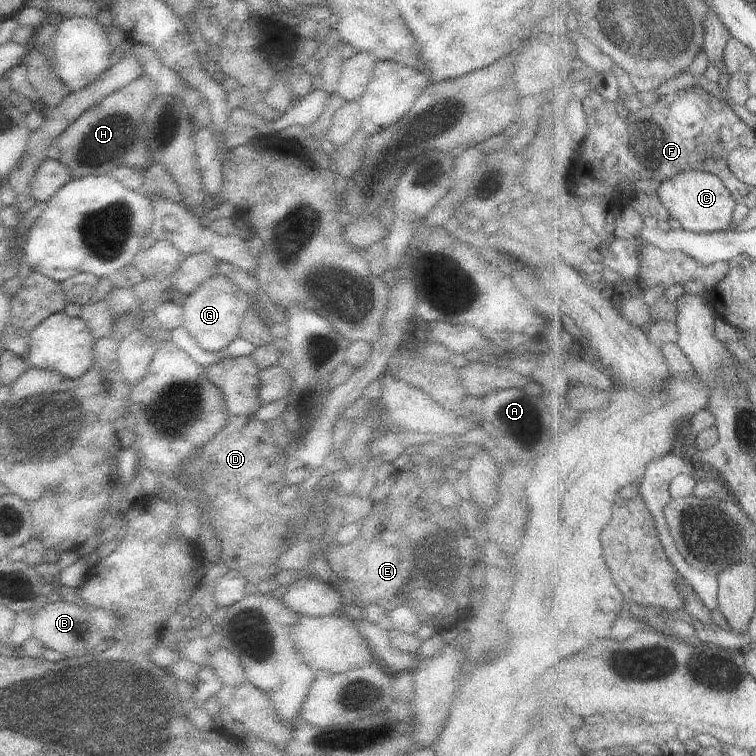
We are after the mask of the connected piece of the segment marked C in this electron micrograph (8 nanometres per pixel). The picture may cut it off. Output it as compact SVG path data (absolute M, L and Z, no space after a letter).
M689 170L658 183L657 190L670 216L678 220L683 229L703 234L732 228L731 220L738 202L720 176L707 171Z

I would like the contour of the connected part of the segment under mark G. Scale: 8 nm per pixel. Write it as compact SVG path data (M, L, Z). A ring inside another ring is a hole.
M221 273L203 280L183 304L183 324L197 346L207 352L221 352L239 338L239 326L245 311L252 306L250 296Z

